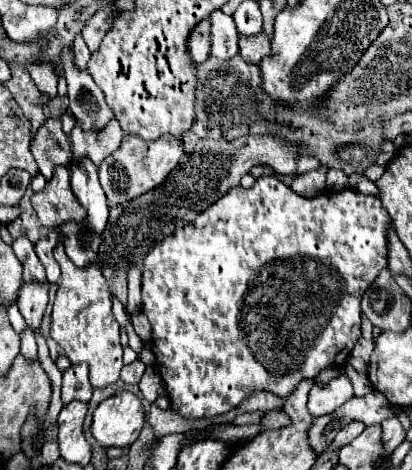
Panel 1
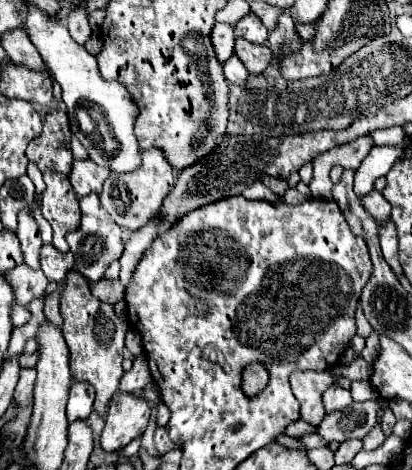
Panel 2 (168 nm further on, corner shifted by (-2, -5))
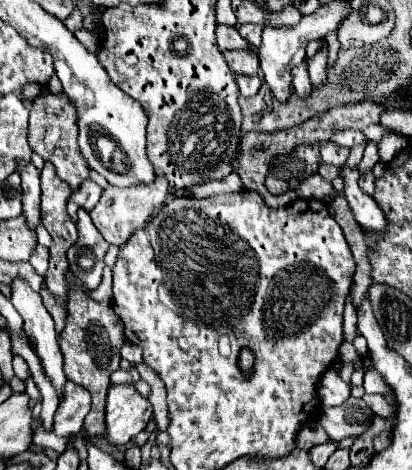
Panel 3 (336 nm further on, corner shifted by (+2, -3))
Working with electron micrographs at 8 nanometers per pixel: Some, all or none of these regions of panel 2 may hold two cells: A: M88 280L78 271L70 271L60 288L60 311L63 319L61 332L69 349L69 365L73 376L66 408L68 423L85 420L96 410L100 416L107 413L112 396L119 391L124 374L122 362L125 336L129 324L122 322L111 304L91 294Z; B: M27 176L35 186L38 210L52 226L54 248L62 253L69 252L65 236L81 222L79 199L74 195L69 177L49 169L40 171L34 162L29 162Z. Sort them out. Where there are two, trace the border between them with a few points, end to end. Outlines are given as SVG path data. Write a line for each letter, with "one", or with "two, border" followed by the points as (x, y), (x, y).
A: two, border (73, 381), (83, 380), (93, 387), (93, 408)
B: two, border (43, 171), (42, 179), (45, 187), (40, 194), (40, 198)

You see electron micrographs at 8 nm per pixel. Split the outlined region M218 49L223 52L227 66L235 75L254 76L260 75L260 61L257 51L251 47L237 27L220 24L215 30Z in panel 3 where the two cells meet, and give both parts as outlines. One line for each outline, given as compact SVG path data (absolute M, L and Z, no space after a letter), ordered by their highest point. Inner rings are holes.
M217 25L215 36L217 36L218 49L223 53L225 50L252 48L251 44L242 38L240 33L238 33L237 27L234 26Z
M253 48L225 50L223 55L227 66L232 72L235 72L235 75L254 76L261 74L259 56Z

